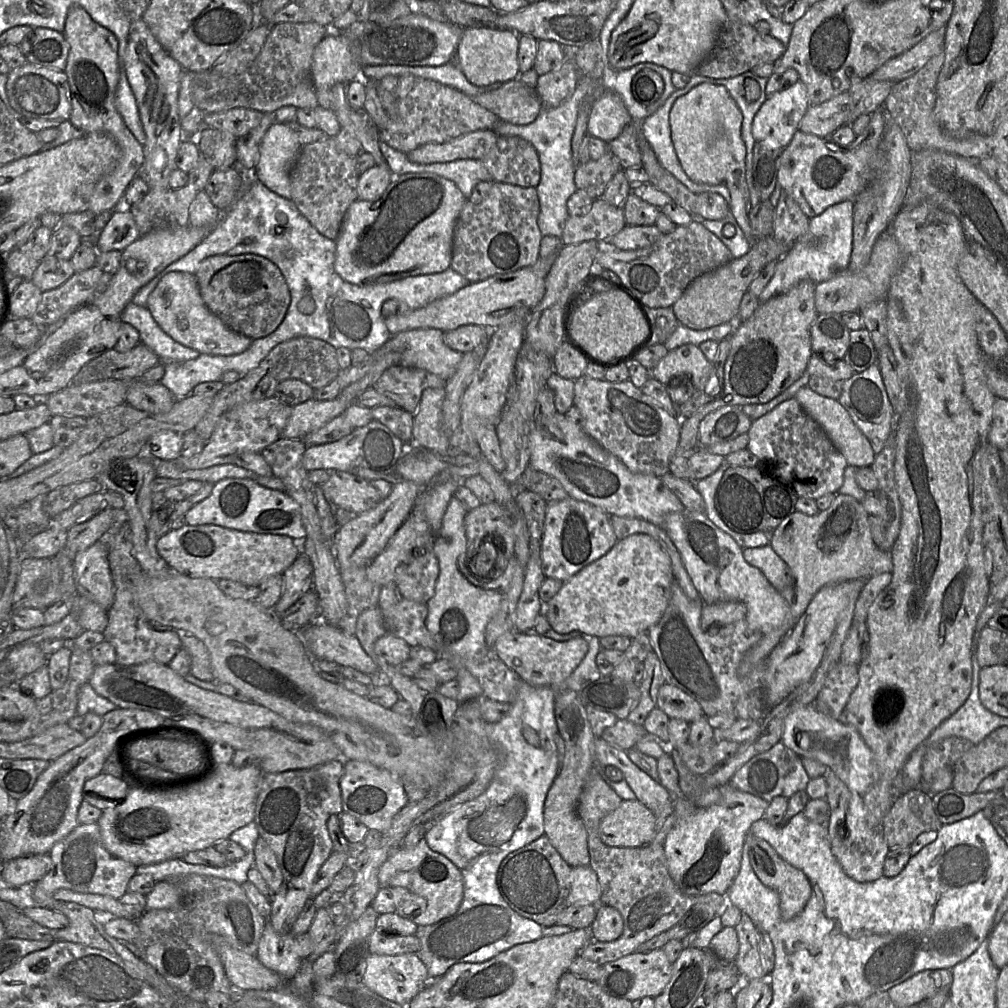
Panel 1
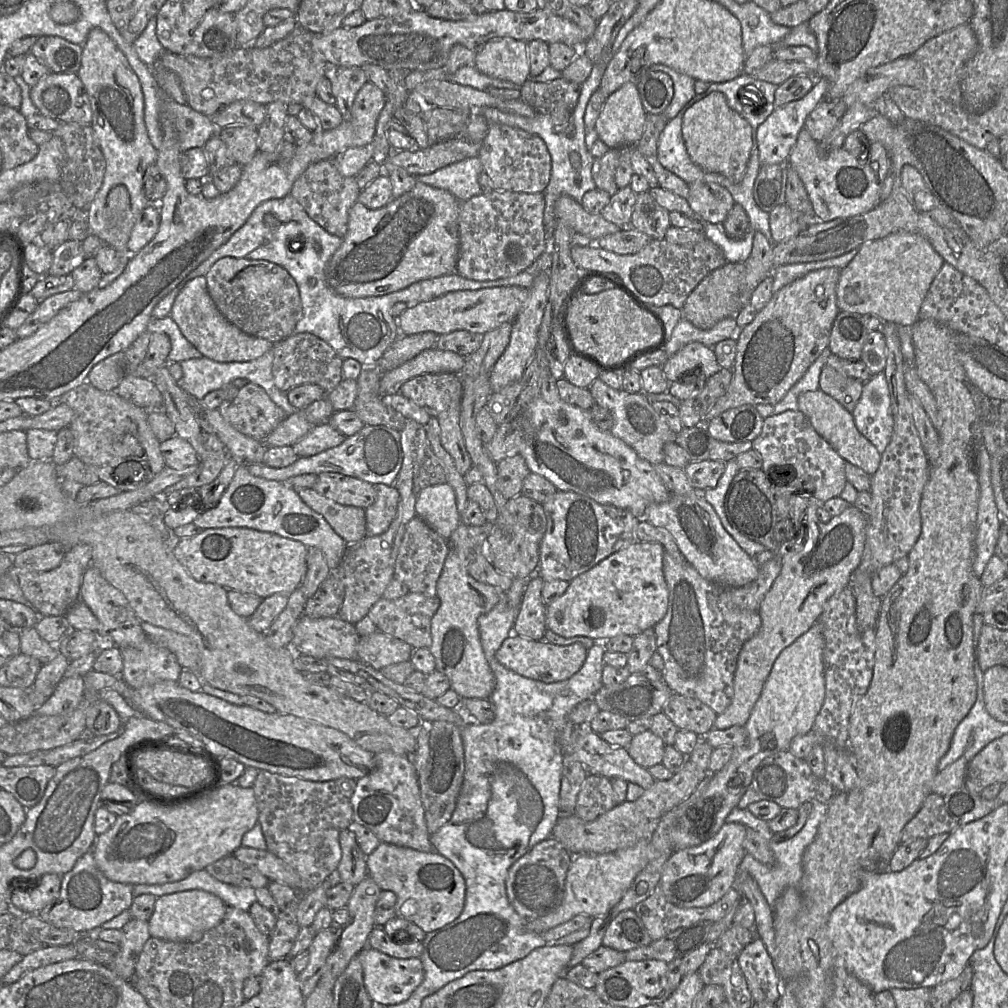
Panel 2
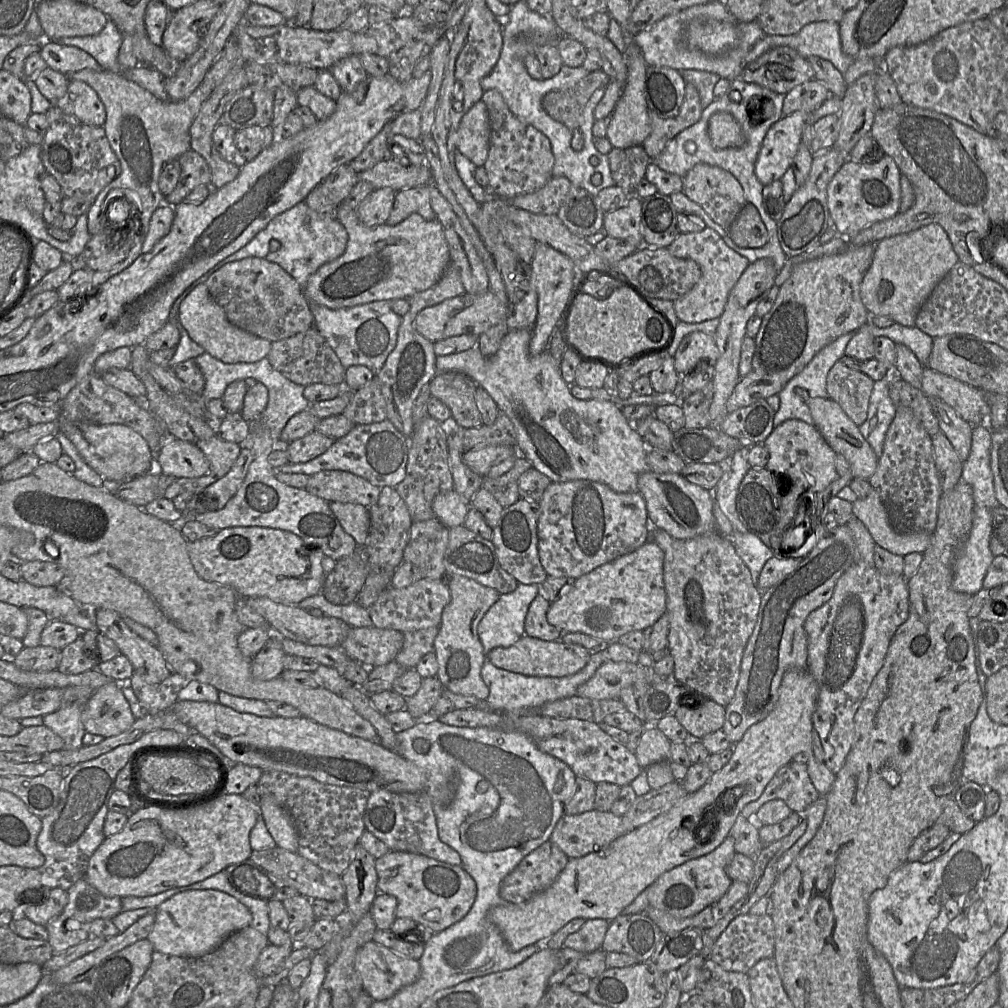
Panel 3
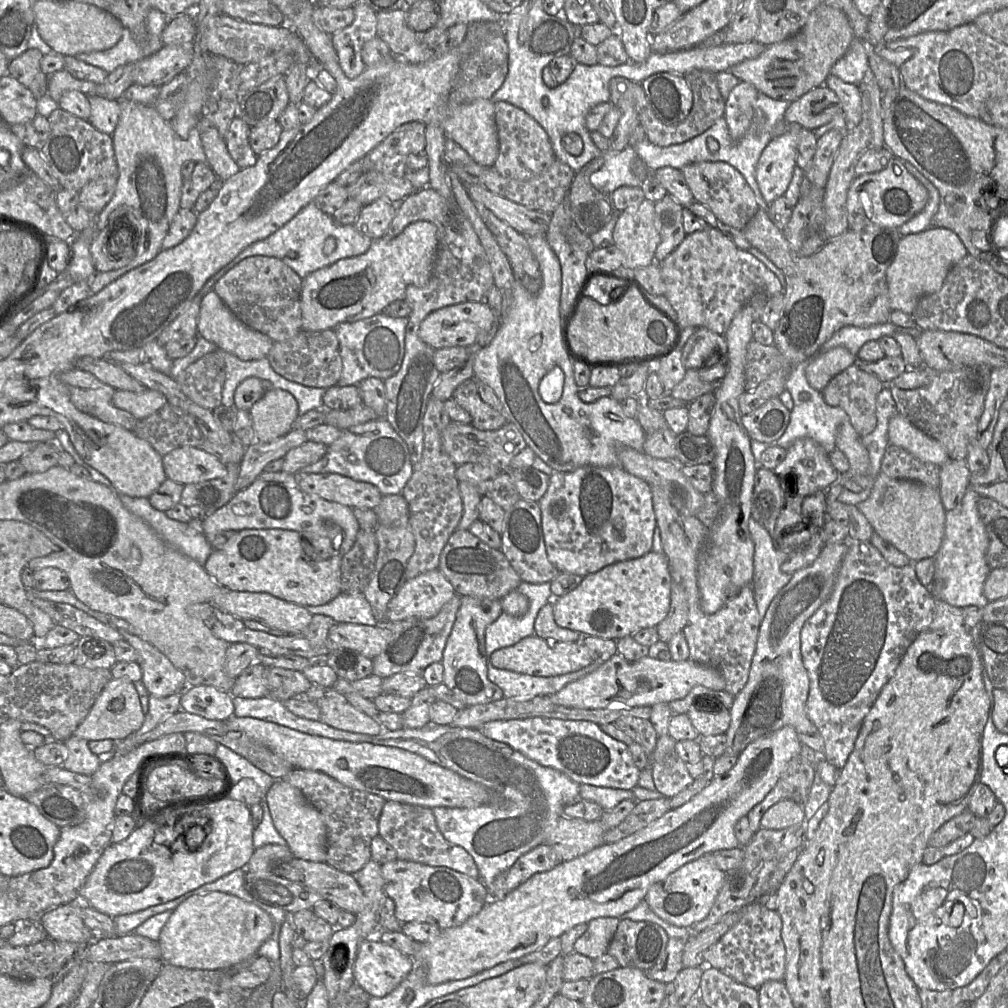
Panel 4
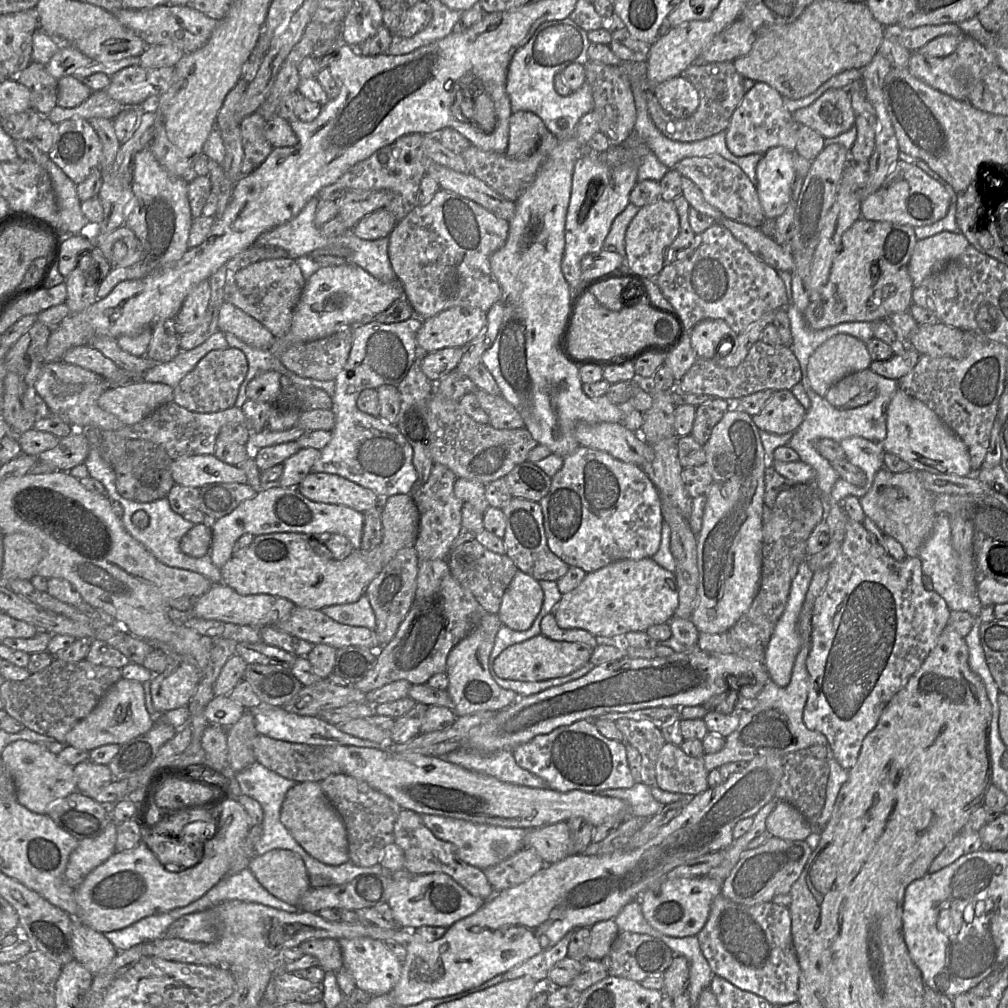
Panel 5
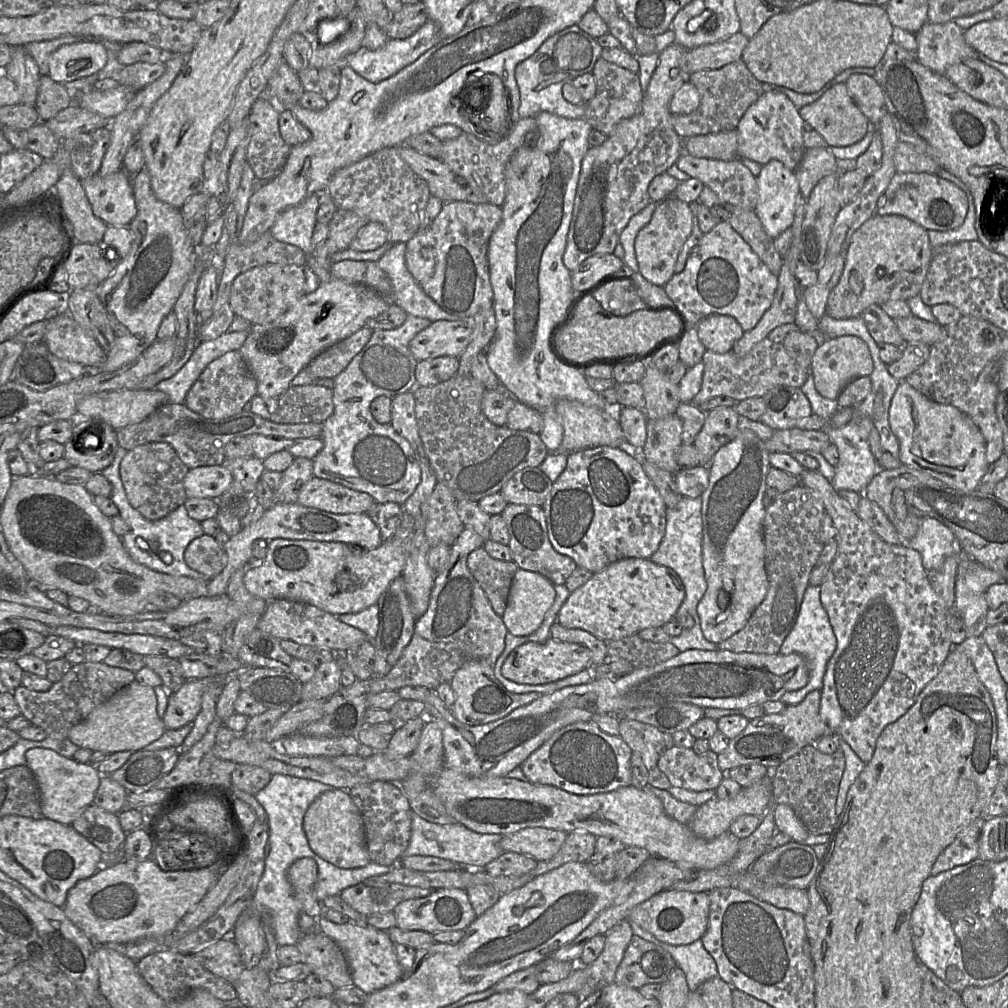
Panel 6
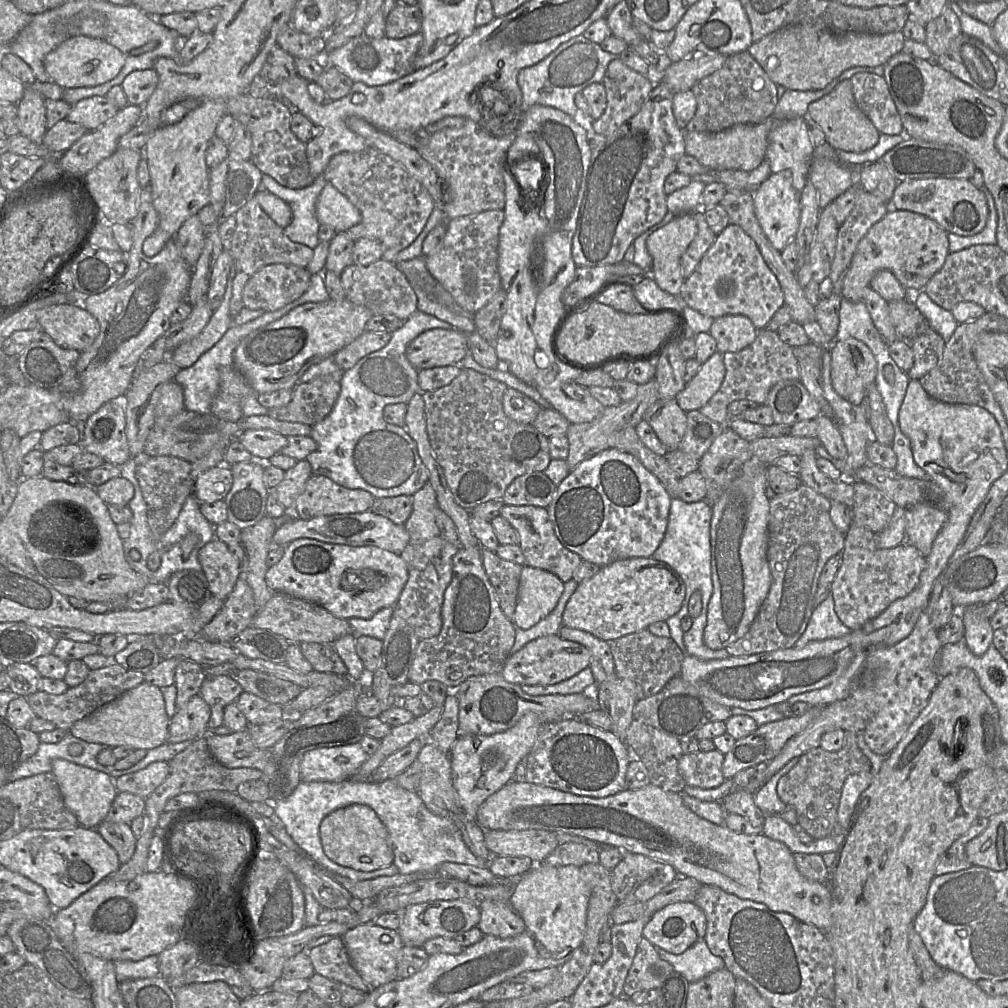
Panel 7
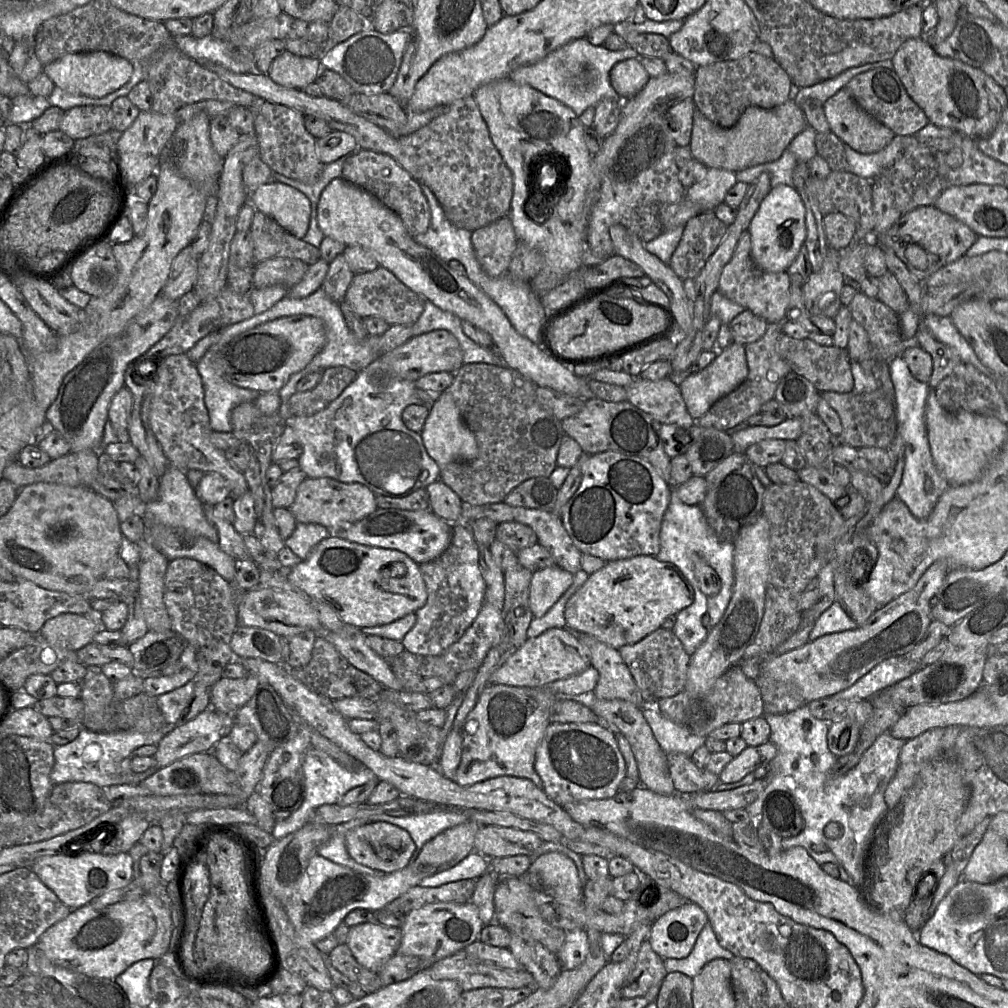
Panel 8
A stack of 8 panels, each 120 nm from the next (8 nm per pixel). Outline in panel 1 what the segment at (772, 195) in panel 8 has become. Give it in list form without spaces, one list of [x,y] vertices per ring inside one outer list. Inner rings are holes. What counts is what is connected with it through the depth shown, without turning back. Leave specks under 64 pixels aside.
[[[800,80],[768,97],[752,122],[755,142],[784,149],[799,130],[799,123],[808,108],[806,86]]]

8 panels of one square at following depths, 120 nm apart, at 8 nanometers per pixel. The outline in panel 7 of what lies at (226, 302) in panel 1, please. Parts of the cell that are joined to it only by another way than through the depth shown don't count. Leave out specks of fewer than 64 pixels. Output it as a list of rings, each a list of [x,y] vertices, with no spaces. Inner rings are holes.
[[[274,263],[257,270],[242,292],[243,306],[265,312],[278,310],[299,298],[308,288],[311,274],[306,267]]]

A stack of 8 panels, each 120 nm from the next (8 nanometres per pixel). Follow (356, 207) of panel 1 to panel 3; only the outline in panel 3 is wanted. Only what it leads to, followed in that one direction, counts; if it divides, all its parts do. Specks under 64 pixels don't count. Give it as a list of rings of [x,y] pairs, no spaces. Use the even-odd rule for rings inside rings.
[[[344,205],[338,207],[337,219],[348,233],[346,250],[340,257],[323,265],[309,277],[303,289],[309,303],[340,309],[380,300],[408,299],[434,286],[451,263],[444,228],[437,219],[426,220],[420,214],[413,213],[394,226],[385,223],[368,227],[360,222],[356,209]]]

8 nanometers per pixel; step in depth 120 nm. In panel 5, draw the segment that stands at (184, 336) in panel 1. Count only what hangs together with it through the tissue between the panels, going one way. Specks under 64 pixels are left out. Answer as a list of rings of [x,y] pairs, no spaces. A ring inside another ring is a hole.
[[[227,301],[219,311],[218,329],[259,349],[268,349],[275,339],[259,321]]]

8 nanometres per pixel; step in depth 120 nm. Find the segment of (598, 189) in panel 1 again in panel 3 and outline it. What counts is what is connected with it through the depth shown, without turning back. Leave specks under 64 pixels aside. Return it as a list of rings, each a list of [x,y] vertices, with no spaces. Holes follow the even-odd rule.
[[[641,145],[628,148],[613,147],[608,153],[608,158],[615,185],[626,193],[634,193],[651,162],[645,149]]]

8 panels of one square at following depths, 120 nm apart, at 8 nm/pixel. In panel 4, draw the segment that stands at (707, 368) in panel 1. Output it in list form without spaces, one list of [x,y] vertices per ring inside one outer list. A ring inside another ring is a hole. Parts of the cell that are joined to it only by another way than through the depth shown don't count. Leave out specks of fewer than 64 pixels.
[[[700,327],[689,336],[681,350],[685,368],[699,370],[711,354],[718,352],[720,356],[726,356],[727,343],[724,335]]]

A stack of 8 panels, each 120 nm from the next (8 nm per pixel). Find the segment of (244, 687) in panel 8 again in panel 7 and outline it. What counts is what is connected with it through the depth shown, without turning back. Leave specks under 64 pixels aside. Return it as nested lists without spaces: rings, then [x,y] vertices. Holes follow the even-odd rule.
[[[226,675],[207,676],[199,695],[210,706],[211,715],[207,724],[208,731],[223,724],[224,708],[236,702],[243,688],[235,680]]]

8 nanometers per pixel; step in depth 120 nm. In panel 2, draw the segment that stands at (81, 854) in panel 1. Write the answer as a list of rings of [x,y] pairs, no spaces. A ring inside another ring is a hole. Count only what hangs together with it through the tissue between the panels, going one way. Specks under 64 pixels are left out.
[[[92,851],[84,854],[67,873],[61,876],[58,898],[44,907],[38,916],[45,922],[79,935],[91,933],[128,910],[132,904],[133,885],[109,880],[98,868]]]

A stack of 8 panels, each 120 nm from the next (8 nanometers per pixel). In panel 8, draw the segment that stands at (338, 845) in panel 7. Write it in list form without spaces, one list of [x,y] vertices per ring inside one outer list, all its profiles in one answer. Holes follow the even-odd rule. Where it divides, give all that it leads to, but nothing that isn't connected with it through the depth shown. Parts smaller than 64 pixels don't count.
[[[370,821],[344,833],[348,854],[359,864],[384,873],[407,867],[413,861],[416,845],[410,834],[386,821]]]

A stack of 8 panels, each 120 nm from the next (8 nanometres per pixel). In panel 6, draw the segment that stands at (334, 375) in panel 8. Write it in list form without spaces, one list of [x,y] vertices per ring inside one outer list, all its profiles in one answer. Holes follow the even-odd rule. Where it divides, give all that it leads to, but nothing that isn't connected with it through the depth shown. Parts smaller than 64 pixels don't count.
[[[315,384],[291,385],[277,399],[277,411],[269,419],[275,423],[323,423],[334,410],[333,389]]]

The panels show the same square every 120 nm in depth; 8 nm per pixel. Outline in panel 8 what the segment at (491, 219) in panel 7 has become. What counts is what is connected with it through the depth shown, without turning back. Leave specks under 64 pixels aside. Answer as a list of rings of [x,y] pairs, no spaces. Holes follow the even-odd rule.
[[[507,216],[471,231],[471,241],[475,256],[487,275],[500,277],[507,274],[519,243]]]

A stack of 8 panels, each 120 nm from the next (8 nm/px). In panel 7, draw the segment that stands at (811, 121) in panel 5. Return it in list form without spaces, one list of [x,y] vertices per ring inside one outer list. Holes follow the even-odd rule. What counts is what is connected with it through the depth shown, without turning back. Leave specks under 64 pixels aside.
[[[850,80],[840,82],[833,91],[808,106],[807,116],[816,122],[826,136],[826,142],[836,151],[861,153],[873,148],[880,132],[857,106]]]

